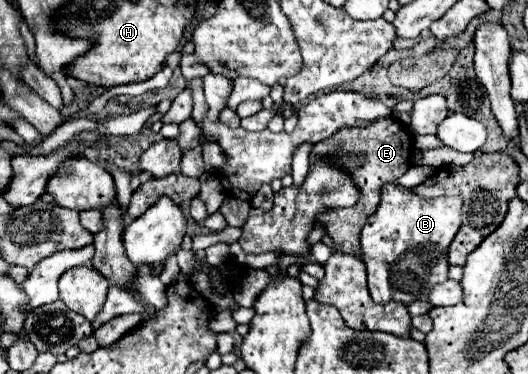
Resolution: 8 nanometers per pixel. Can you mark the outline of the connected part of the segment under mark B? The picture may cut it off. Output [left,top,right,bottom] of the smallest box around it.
[360,184,462,304]

